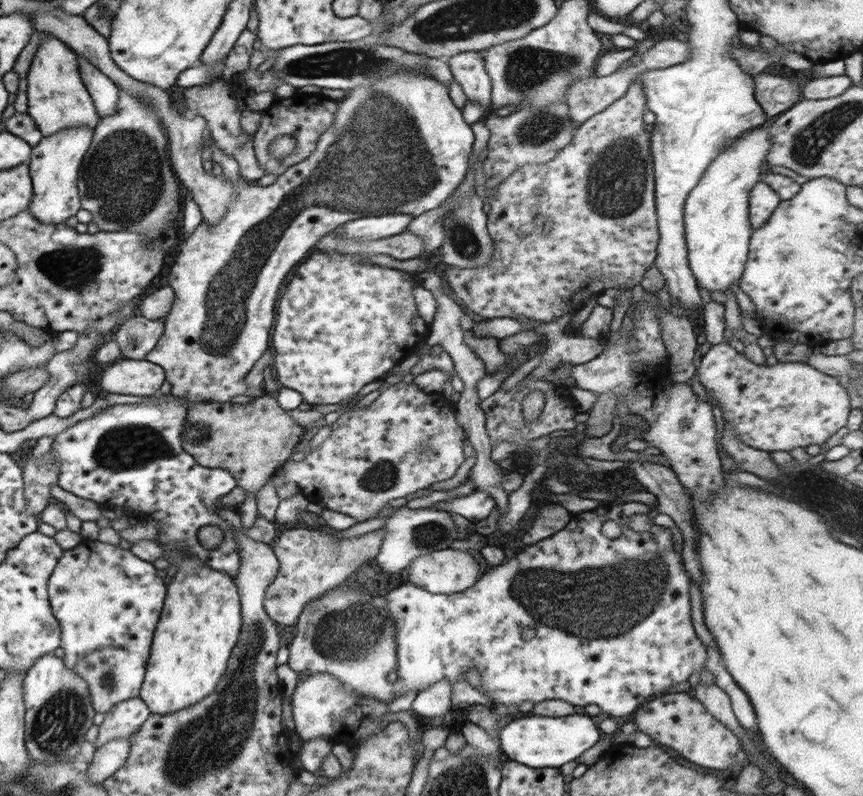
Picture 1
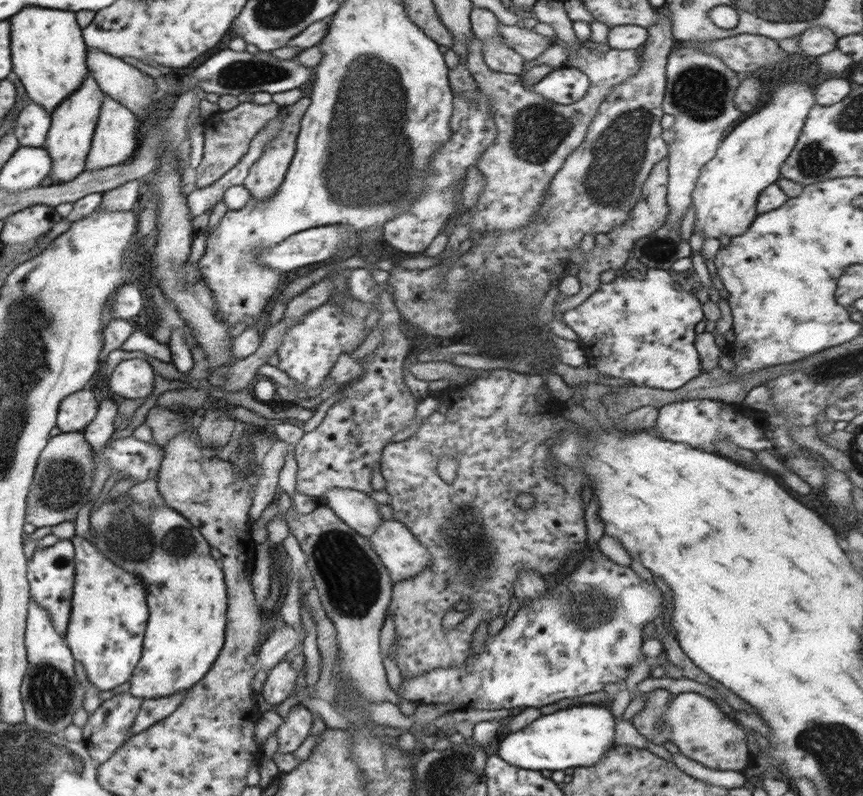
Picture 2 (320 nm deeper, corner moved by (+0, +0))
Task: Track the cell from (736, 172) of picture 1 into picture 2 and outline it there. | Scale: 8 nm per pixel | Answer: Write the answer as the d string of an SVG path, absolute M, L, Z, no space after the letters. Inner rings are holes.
M790 64L790 69L784 72L784 76L780 78L772 78L770 82L774 82L774 89L765 102L760 106L758 112L754 112L752 116L742 120L726 138L719 144L714 158L710 160L701 170L698 180L691 194L692 204L696 207L696 222L694 233L702 237L704 240L708 238L716 238L719 240L722 235L730 238L742 236L748 227L757 217L756 203L760 193L771 184L777 182L781 178L781 169L783 163L788 159L792 149L795 147L800 134L802 133L807 115L810 109L814 107L814 87L805 83L796 72L794 65Z

